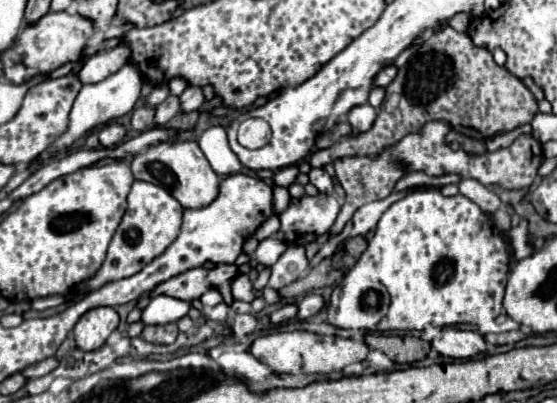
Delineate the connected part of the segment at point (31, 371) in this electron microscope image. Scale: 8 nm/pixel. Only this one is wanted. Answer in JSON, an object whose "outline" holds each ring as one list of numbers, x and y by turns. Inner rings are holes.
{"outline":[[50,357,50,359,44,359,42,363,36,363,34,367,26,367,26,371,22,371,22,375,28,379,42,377,42,375,48,375,56,365,58,365,58,361,54,357]]}

